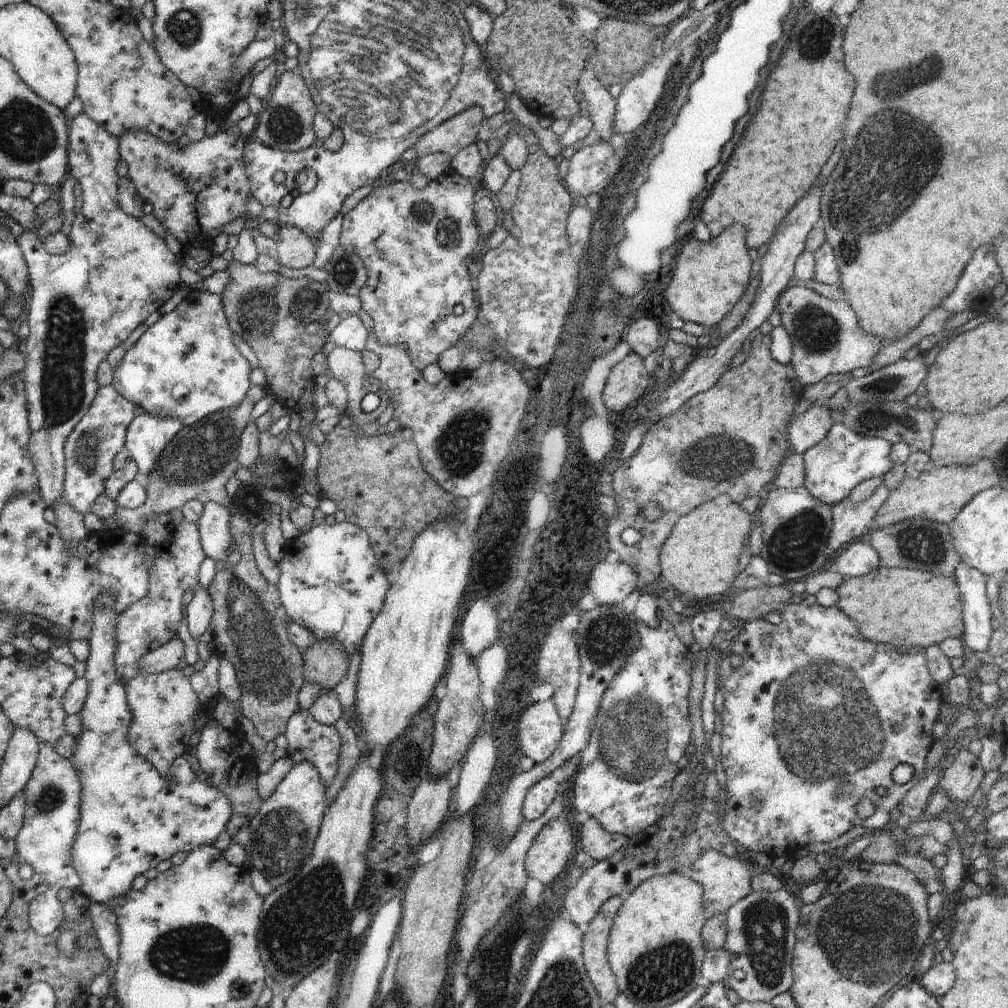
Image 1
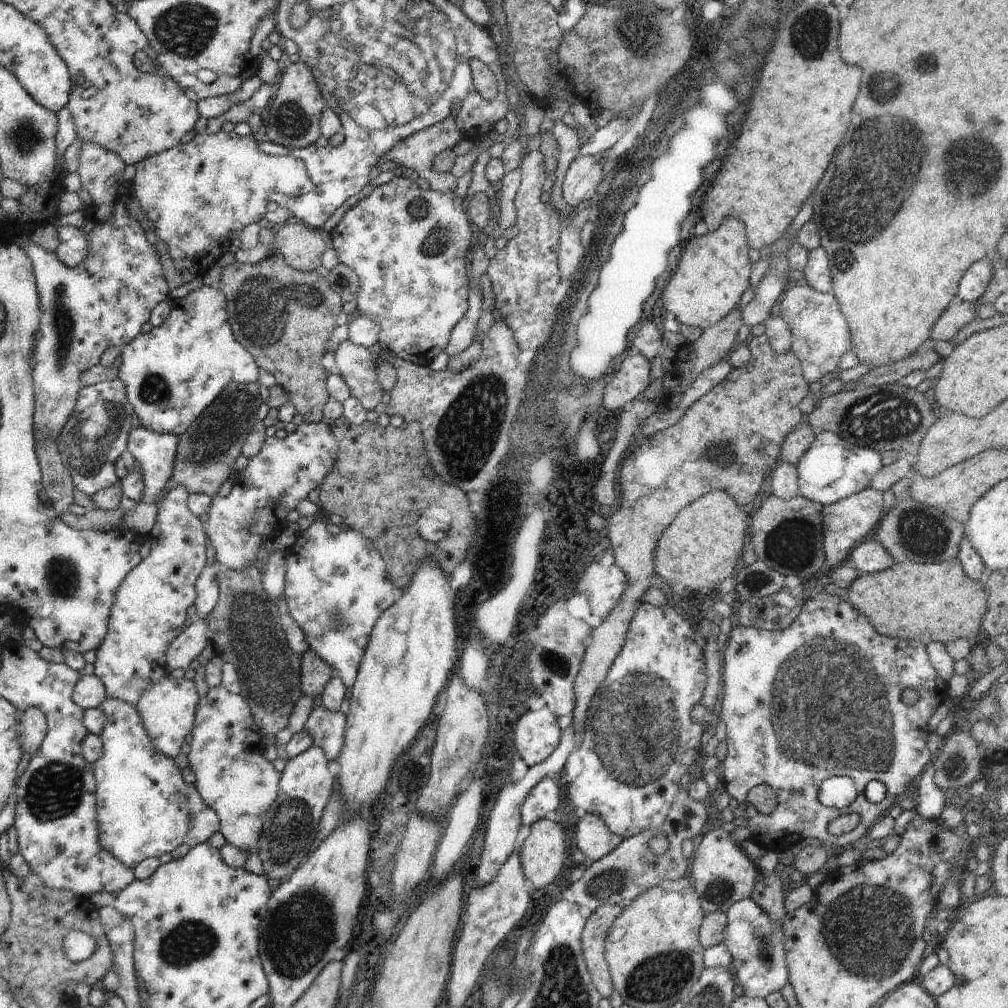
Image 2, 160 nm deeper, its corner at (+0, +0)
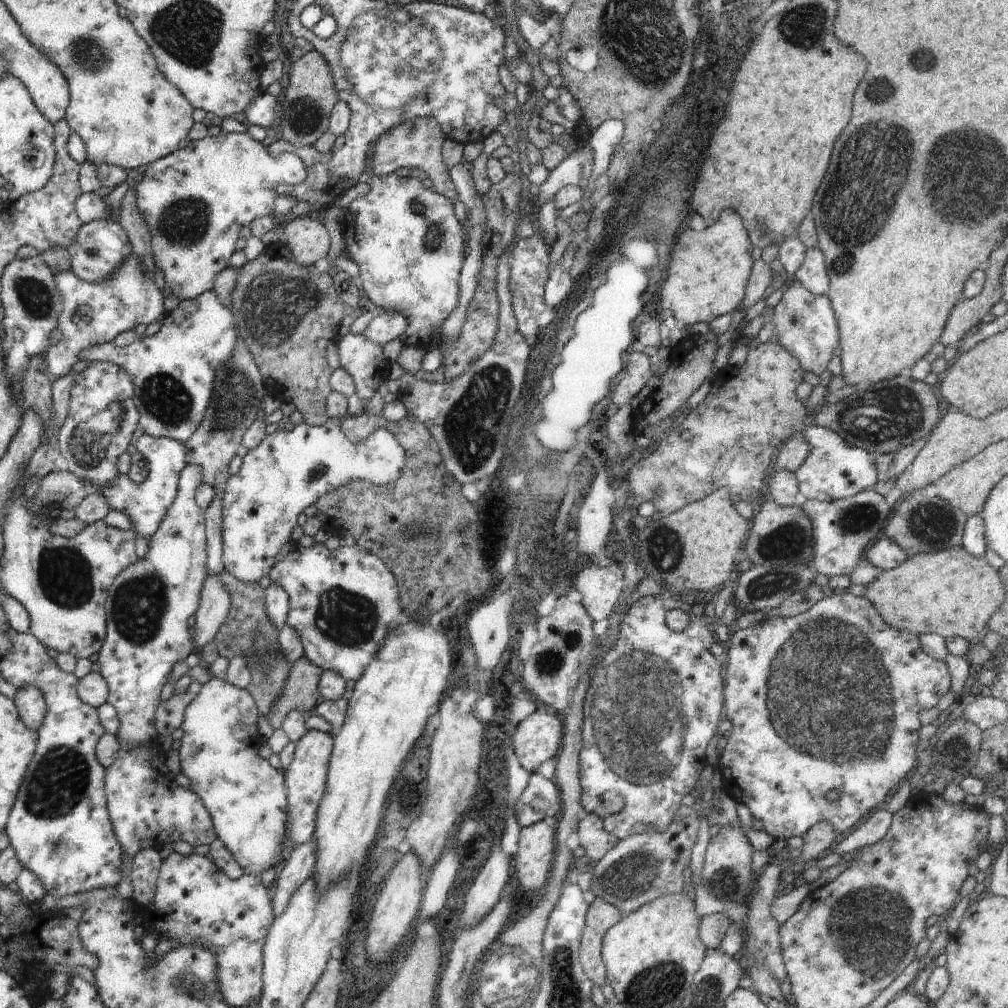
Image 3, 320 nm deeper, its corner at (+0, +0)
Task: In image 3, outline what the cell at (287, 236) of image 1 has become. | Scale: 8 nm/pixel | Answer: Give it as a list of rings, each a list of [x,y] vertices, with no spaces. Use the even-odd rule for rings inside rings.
[[[306,214],[297,217],[281,227],[278,227],[280,242],[284,243],[293,254],[296,262],[302,266],[313,265],[317,260],[326,258],[328,250],[330,250],[330,235],[328,230],[324,227],[324,222],[316,215]]]

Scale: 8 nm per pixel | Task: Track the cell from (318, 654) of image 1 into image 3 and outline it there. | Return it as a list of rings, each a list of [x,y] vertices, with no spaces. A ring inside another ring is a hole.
[[[305,656],[293,662],[280,696],[273,702],[267,714],[272,728],[278,728],[290,711],[302,714],[316,707],[319,694],[319,678],[324,671]]]

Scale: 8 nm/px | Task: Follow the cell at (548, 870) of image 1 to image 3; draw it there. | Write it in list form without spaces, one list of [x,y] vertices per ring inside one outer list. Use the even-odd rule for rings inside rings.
[[[545,821],[521,828],[519,851],[512,863],[517,861],[515,882],[520,882],[522,888],[540,891],[547,883],[555,854],[554,838],[555,830]]]

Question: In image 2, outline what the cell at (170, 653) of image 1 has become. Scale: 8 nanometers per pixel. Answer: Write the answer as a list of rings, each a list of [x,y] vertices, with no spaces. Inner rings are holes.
[[[198,617],[189,621],[182,632],[171,642],[166,653],[166,660],[172,670],[186,670],[192,660],[204,650],[209,640],[208,619]]]

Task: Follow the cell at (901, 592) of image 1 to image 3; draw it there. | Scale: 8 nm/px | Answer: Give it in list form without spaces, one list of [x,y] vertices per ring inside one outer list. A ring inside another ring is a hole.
[[[962,545],[951,549],[920,553],[907,559],[895,569],[883,570],[880,576],[866,586],[866,597],[876,612],[896,630],[913,632],[920,636],[922,633],[936,633],[945,639],[959,636],[969,642],[979,641],[990,624],[992,615],[1000,608],[1005,599],[1004,581],[1000,571],[994,569],[986,557],[976,558]]]

